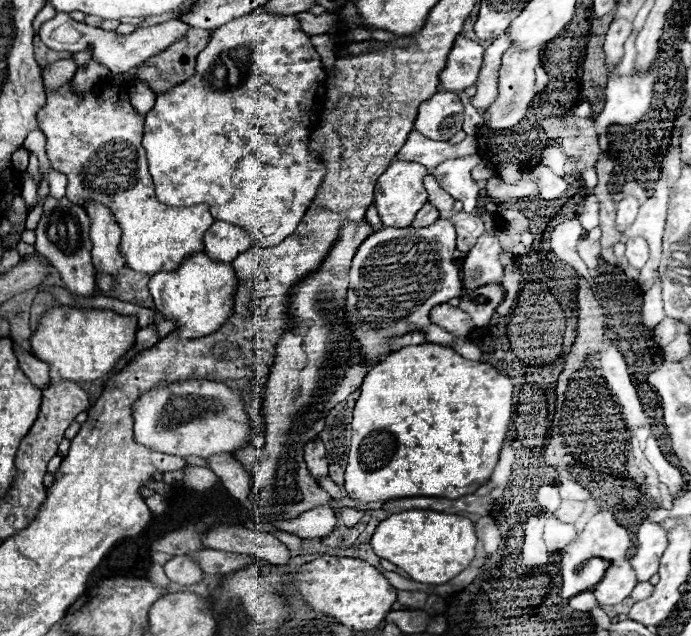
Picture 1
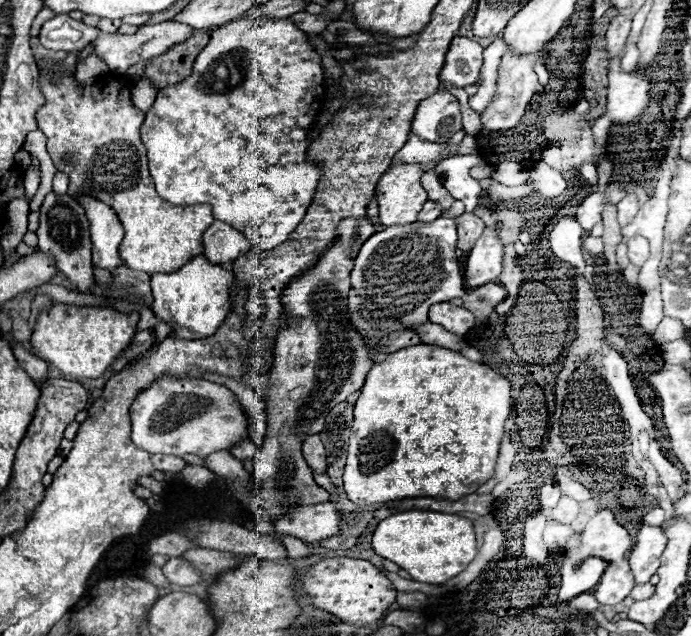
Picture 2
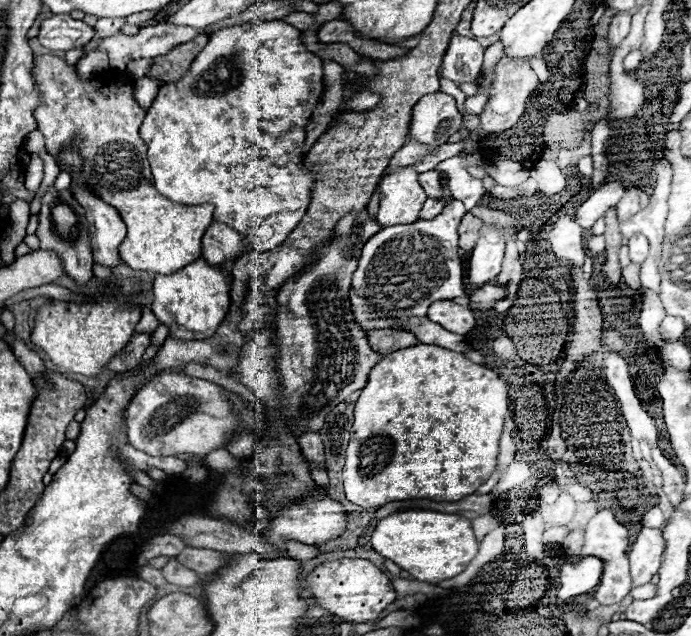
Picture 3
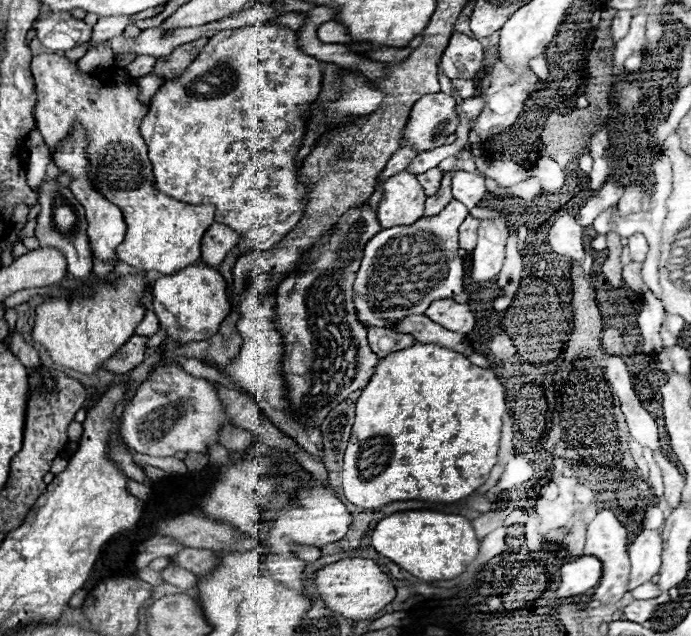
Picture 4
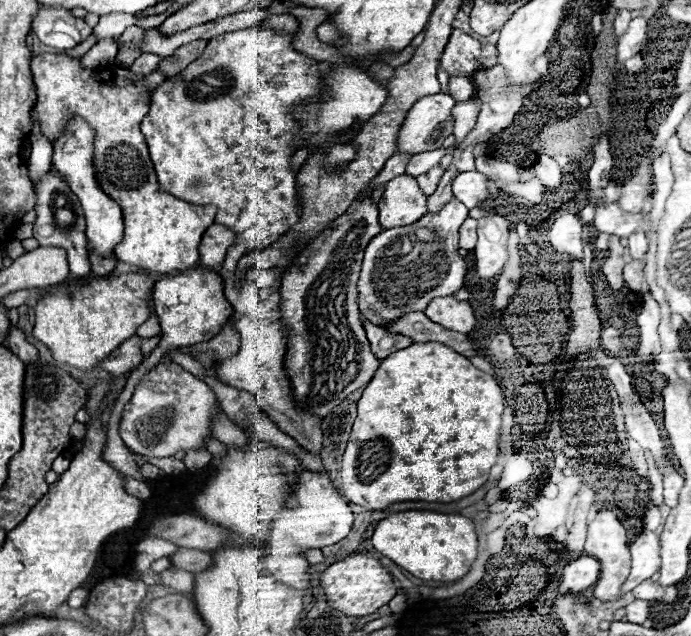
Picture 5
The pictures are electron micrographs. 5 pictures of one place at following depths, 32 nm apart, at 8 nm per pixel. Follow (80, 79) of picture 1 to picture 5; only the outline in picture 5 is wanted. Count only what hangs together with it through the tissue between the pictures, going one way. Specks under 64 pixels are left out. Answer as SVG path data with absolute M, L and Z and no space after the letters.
M104 38L100 42L96 42L90 52L82 58L82 64L86 68L100 68L100 66L110 66L114 64L118 46L116 46L116 38Z

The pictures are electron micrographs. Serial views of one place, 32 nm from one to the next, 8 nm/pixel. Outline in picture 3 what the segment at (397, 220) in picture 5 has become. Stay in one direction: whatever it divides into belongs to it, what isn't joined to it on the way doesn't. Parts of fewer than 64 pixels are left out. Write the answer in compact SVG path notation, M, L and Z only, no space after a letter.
M412 166L400 168L380 180L380 210L376 218L382 226L412 224L418 220L426 198L418 184L418 172Z

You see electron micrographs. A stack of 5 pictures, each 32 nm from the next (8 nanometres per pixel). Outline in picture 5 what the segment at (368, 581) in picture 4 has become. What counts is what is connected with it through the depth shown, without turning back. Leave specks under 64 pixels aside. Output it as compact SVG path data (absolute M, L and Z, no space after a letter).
M366 552L346 556L344 560L328 566L322 572L322 586L332 608L356 618L376 612L380 606L388 604L396 596L396 586L390 570L382 566L382 562L376 556Z

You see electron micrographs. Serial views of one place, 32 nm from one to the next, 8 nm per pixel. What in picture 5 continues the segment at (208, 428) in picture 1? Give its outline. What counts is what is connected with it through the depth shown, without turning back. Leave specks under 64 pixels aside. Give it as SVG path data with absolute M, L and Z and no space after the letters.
M164 362L154 366L144 378L136 384L132 398L124 406L122 418L120 418L120 436L124 444L134 452L148 458L168 458L174 456L178 450L188 448L202 448L204 438L212 434L212 414L216 412L216 396L214 392L196 376L186 372L176 362Z

